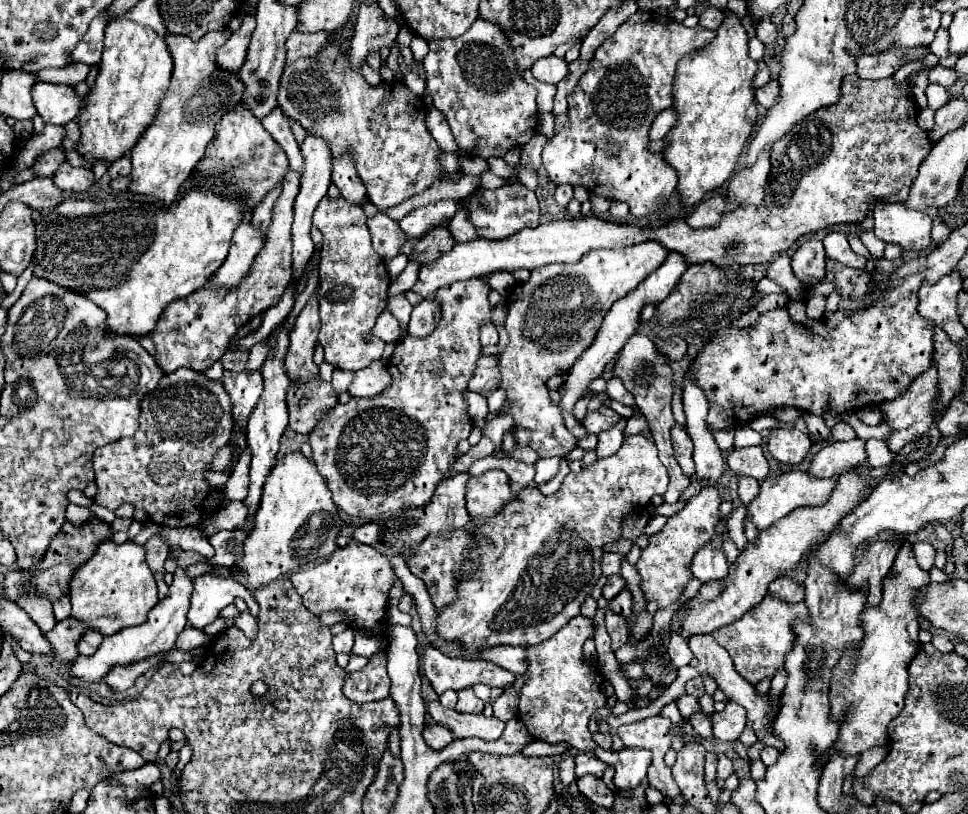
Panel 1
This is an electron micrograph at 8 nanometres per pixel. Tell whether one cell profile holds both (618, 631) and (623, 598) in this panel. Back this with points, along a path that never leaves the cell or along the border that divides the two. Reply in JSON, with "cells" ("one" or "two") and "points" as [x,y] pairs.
{"cells":"two","points":[[608,601],[607,606],[613,612],[616,612],[619,616],[623,616],[623,618],[626,618]]}

